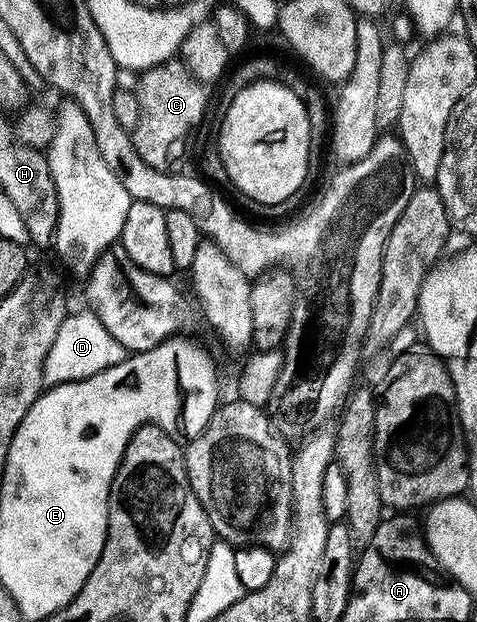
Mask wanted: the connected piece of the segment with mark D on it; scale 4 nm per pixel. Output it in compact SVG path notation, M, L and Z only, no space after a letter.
M84 310L81 316L69 315L67 322L58 330L58 338L54 338L54 346L46 358L44 367L44 383L48 386L57 384L77 384L80 380L89 380L123 360L127 360L129 352L124 349L100 319L91 311Z

